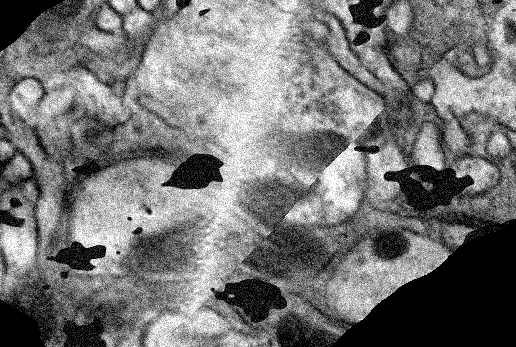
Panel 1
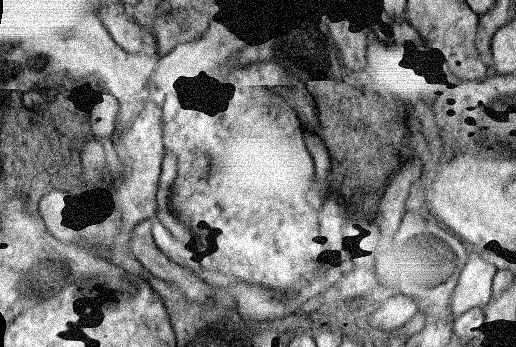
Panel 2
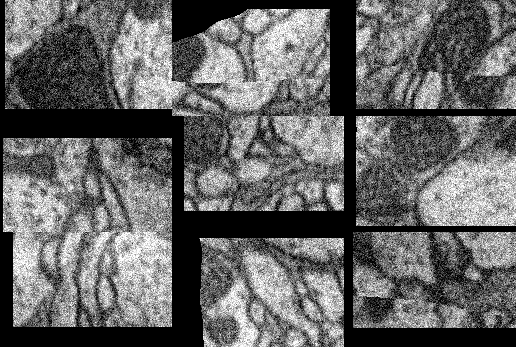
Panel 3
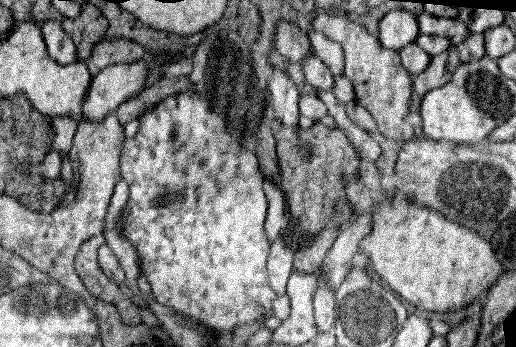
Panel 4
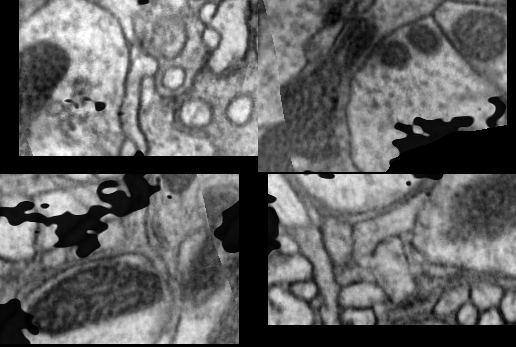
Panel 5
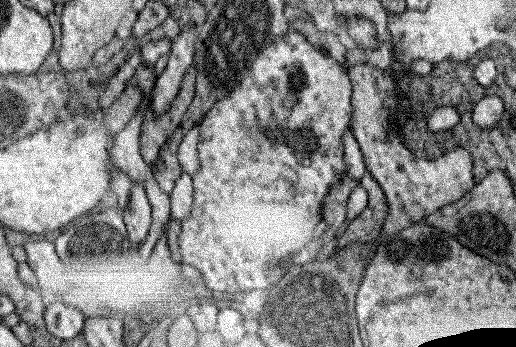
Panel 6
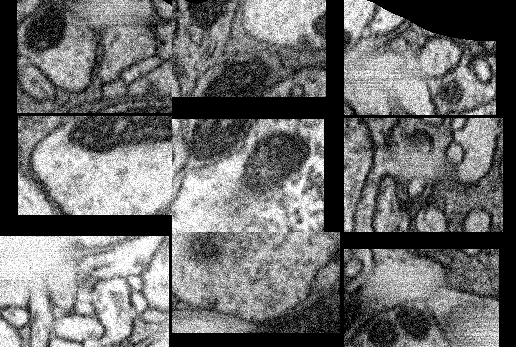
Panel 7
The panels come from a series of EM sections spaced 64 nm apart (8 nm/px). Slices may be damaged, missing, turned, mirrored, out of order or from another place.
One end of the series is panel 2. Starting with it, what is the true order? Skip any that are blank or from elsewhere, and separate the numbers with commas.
2, 4, 6, 3, 1, 7, 5

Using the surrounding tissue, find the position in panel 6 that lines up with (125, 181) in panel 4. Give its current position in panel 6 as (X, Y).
(344, 124)

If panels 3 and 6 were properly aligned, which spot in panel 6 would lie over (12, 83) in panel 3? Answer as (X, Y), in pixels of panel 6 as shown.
(255, 314)

